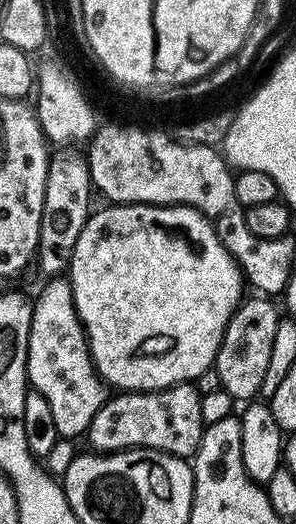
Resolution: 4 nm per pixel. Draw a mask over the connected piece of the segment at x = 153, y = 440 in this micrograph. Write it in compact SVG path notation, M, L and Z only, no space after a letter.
M179 382L165 390L142 390L139 392L120 392L117 398L109 397L102 408L98 408L98 416L90 420L90 428L86 435L91 449L97 454L114 454L117 450L161 450L173 454L175 458L191 459L200 446L204 435L202 420L202 400L192 382Z

